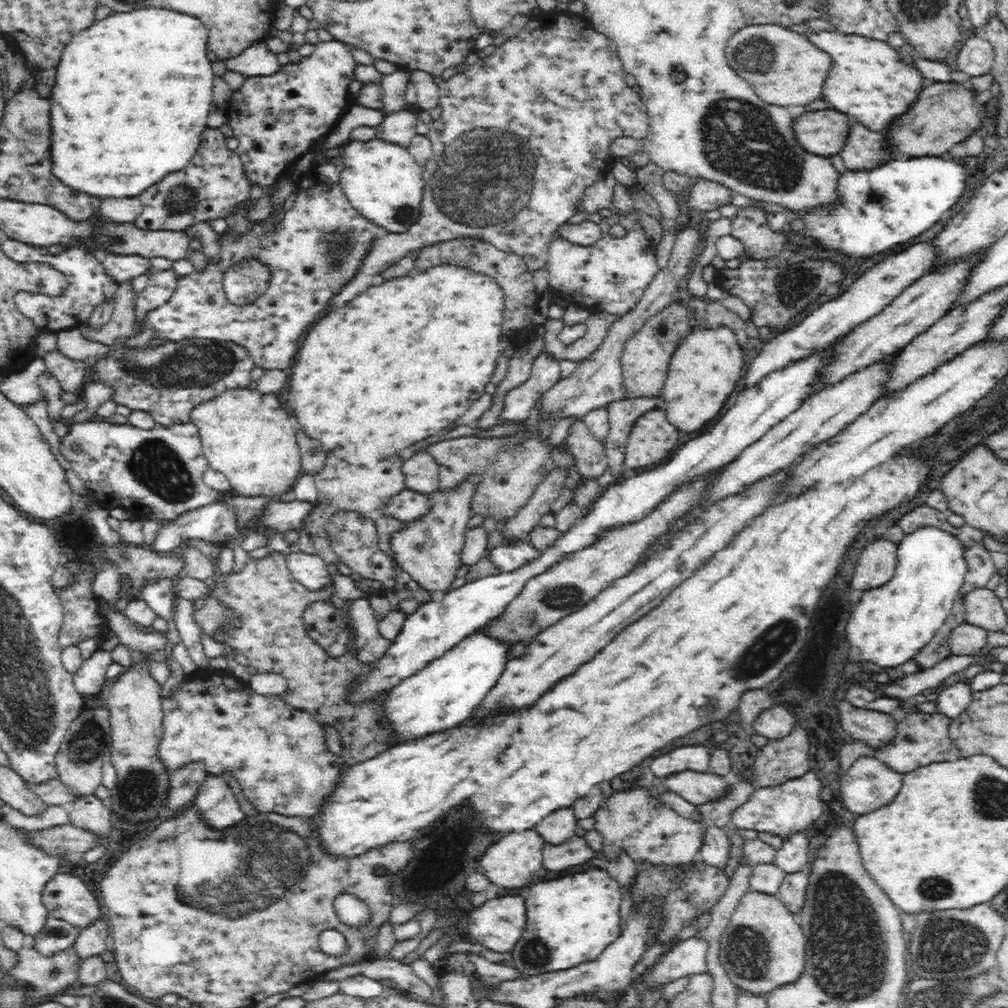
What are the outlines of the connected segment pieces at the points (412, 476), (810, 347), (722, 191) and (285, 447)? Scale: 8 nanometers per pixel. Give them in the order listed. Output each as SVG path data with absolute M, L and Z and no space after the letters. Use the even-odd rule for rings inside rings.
M425 450L416 451L401 466L406 489L431 493L440 489L438 463Z
M928 240L912 246L906 252L900 252L896 256L886 258L884 262L876 264L872 270L868 270L864 276L860 276L852 286L842 290L842 294L834 300L824 302L818 310L814 310L810 316L806 316L800 324L796 324L790 330L782 330L776 338L771 339L766 346L751 360L750 368L746 370L746 376L742 380L745 389L753 389L761 385L772 374L788 370L790 366L797 365L813 357L814 354L830 348L845 335L848 335L856 326L877 316L886 306L889 306L907 286L910 286L922 275L929 272L933 263L933 248Z
M698 179L690 188L690 196L686 204L697 211L718 210L722 206L732 204L737 192L720 182L710 179Z
M257 387L233 388L207 401L199 402L190 411L191 422L198 428L202 452L209 466L228 477L230 486L244 496L266 495L270 498L290 490L303 474L300 452L294 438L294 422L274 394L263 393Z

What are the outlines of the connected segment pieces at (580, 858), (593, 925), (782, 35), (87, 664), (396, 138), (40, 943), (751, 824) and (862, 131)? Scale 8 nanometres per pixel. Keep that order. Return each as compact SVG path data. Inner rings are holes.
M574 836L560 845L545 844L543 849L543 867L550 872L562 872L570 866L584 864L596 857L584 838Z
M594 867L588 872L536 884L524 898L528 906L527 926L510 960L503 962L516 968L522 978L592 962L620 936L623 888L608 876L606 869Z
M774 23L749 24L737 30L727 42L728 66L750 83L756 96L778 107L805 106L822 96L822 82L830 68L830 58L816 50L804 34Z
M98 648L92 656L84 659L82 666L73 672L73 681L76 690L82 696L97 696L105 694L106 670L112 659L110 652Z
M409 110L385 115L380 126L380 138L407 148L416 134L417 123L419 123L417 115Z
M47 918L43 929L31 937L29 945L46 957L54 956L74 944L79 928L62 920Z
M806 772L804 776L790 780L788 783L769 788L756 789L749 802L734 810L730 821L738 828L768 832L781 839L790 836L791 832L808 831L810 826L822 814L822 800L820 800L822 782L816 772Z
M854 119L849 124L849 131L839 155L848 169L863 169L891 160L883 145L883 132L874 132Z

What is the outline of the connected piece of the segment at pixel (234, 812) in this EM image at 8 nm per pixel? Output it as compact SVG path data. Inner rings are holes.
M208 776L191 805L215 831L236 828L245 821L238 800L224 778Z

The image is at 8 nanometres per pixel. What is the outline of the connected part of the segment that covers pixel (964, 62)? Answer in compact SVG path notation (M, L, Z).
M969 34L955 60L960 72L974 78L990 73L993 55L992 45L983 36Z

